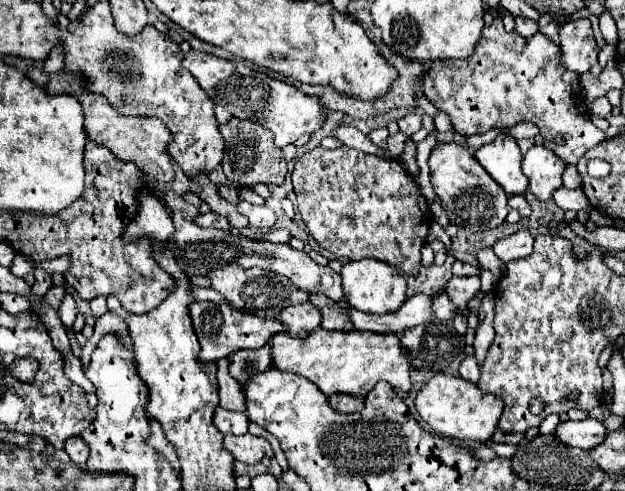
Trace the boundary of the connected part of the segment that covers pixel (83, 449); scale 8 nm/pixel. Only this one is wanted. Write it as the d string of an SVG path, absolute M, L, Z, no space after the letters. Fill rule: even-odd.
M79 436L69 438L69 440L65 442L65 448L63 448L63 450L69 454L69 458L71 458L77 466L83 466L83 464L87 462L87 458L89 458L89 448L83 444L83 440L81 440Z

